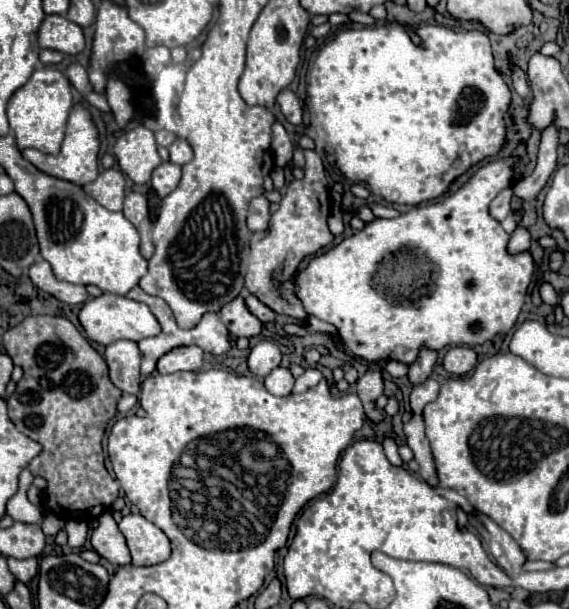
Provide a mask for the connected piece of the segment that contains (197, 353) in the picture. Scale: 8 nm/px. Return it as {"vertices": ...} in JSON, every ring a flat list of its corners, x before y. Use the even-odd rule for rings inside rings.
{"vertices":[[186,346,172,350,170,354,164,354,158,360,158,372,172,374,180,370,200,370,202,364,204,364,204,350,198,346]]}

